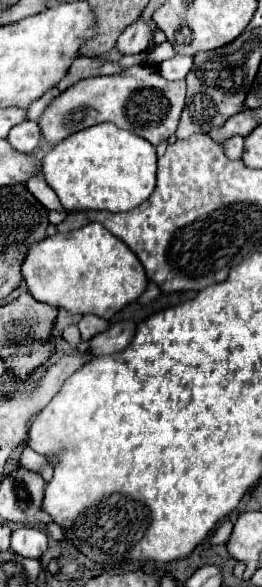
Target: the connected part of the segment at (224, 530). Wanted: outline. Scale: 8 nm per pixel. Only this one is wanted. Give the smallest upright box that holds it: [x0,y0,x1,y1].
[211,521,233,545]

